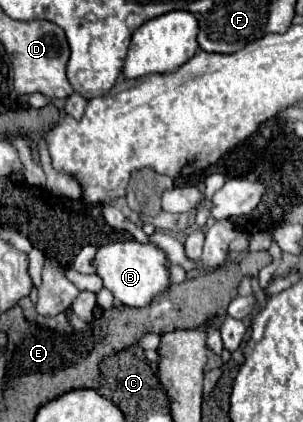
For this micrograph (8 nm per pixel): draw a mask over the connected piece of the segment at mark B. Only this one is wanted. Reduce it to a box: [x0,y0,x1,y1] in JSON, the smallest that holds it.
[94,241,170,307]

